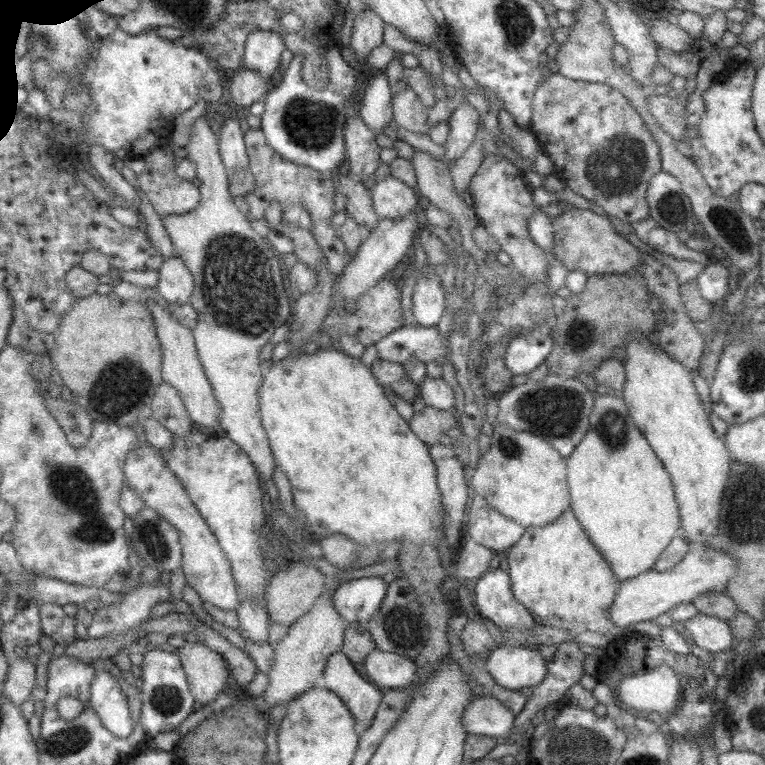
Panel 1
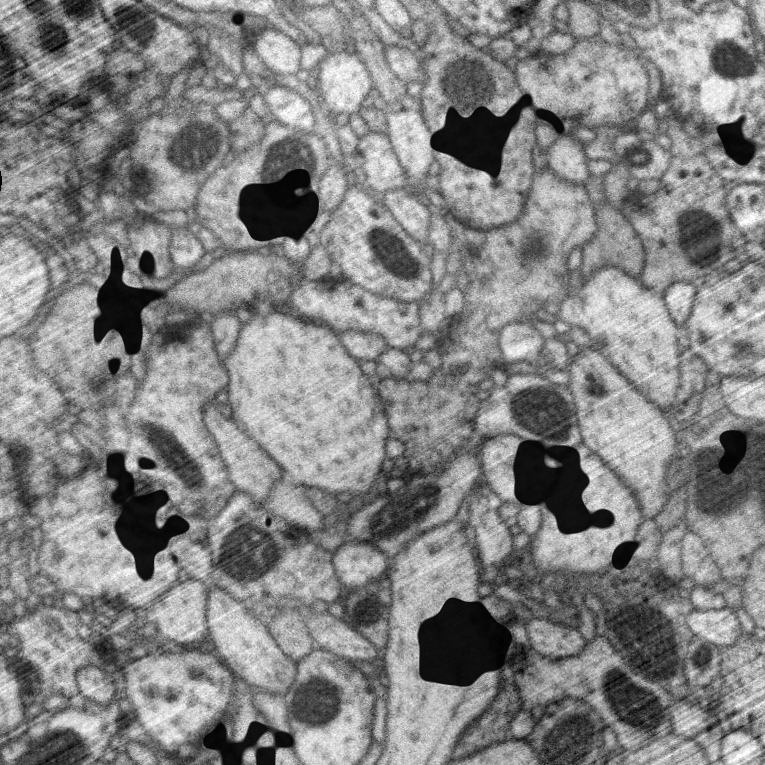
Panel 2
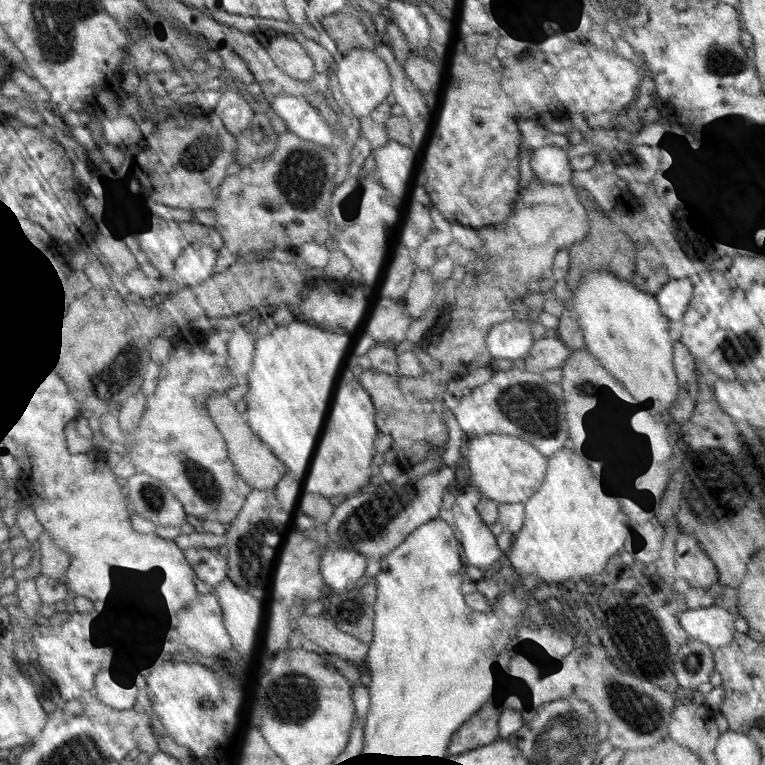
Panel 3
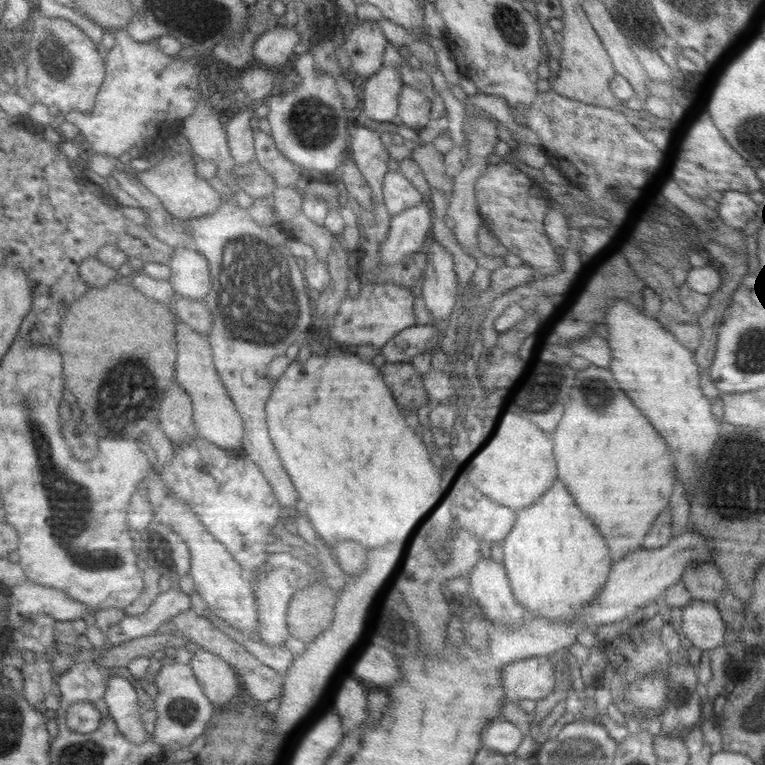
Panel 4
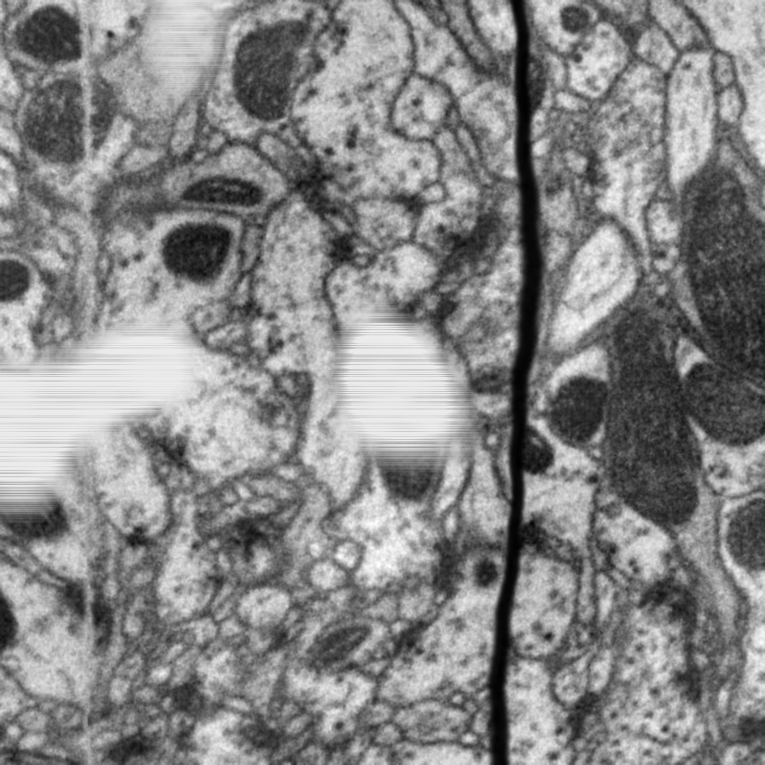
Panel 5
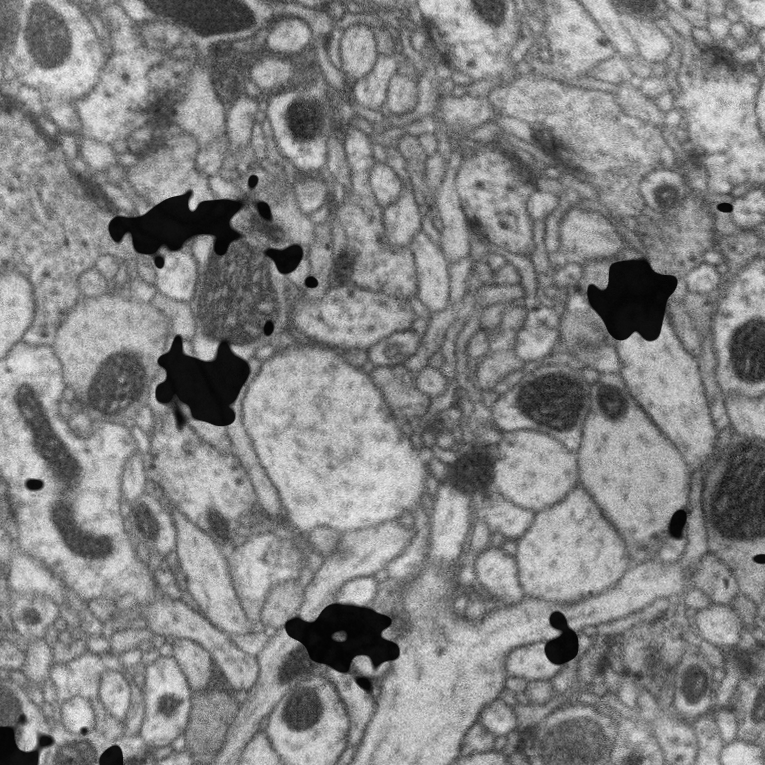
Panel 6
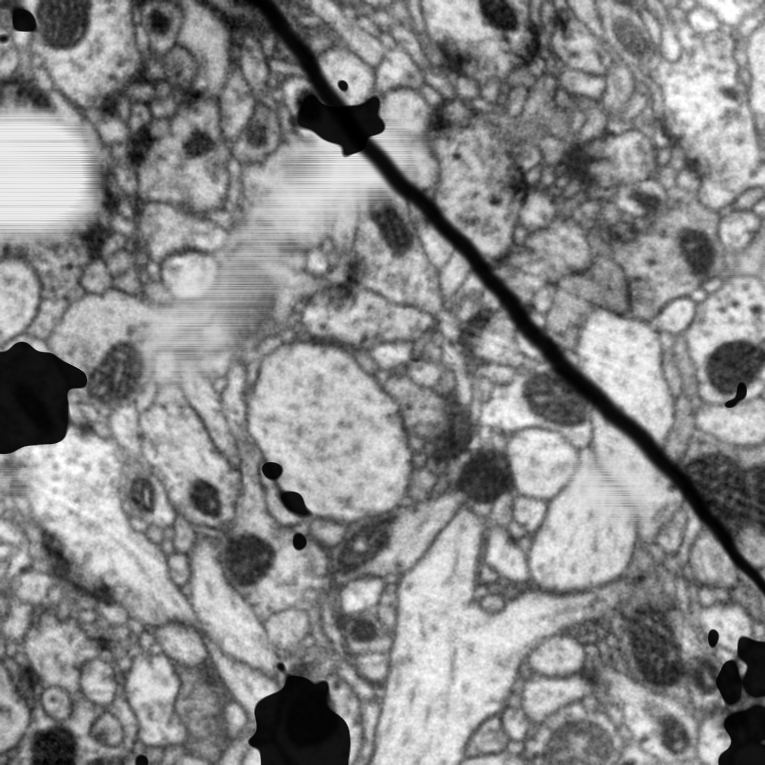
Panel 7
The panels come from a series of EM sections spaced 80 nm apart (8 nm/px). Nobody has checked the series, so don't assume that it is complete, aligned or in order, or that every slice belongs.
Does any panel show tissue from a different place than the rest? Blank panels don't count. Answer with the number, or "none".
5

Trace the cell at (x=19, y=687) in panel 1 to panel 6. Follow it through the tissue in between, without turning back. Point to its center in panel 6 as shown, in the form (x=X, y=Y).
(x=36, y=668)

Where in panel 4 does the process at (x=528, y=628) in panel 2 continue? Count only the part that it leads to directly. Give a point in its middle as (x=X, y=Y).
(x=535, y=680)

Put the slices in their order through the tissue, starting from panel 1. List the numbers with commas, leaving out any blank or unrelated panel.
1, 4, 6, 7, 3, 2

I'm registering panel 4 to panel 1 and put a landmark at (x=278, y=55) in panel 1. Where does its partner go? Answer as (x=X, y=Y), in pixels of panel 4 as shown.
(x=282, y=55)

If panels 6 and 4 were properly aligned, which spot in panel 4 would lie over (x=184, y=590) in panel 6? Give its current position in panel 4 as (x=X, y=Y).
(x=199, y=601)

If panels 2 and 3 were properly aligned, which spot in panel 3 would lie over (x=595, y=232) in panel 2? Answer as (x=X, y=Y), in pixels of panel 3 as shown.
(x=584, y=229)

